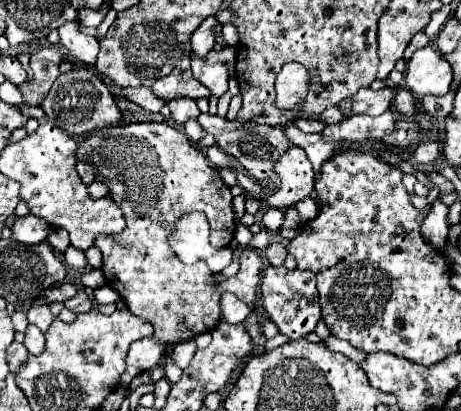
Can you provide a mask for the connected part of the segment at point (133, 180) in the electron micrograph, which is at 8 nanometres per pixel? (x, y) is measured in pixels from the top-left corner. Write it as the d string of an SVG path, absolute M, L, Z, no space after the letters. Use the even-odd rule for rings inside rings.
M137 122L137 124L127 124L127 126L115 126L115 128L105 128L97 130L91 136L83 138L79 142L77 150L77 160L87 158L95 168L97 168L97 178L103 180L109 186L109 194L115 198L115 202L121 206L127 226L119 236L97 236L95 246L103 252L103 274L107 280L107 286L115 288L119 296L123 298L125 306L133 312L133 316L139 316L141 320L147 320L155 332L151 338L143 338L131 344L129 354L127 354L127 370L121 376L121 384L129 386L131 380L147 370L155 370L161 360L165 358L165 350L169 346L175 346L179 342L193 340L199 334L211 332L215 324L221 320L221 298L225 292L235 294L241 302L245 302L251 308L251 314L243 320L243 326L247 328L253 346L257 348L261 344L261 322L259 322L259 282L261 274L265 270L261 256L257 250L247 248L247 252L241 252L239 256L239 272L231 278L225 278L217 282L219 274L211 272L203 260L187 266L183 264L177 254L169 246L169 236L175 232L177 220L183 214L189 212L203 212L209 220L211 226L211 246L219 246L219 238L227 239L227 244L231 242L235 232L235 214L231 208L231 192L229 186L221 180L219 170L211 166L211 162L203 156L203 152L185 136L181 130L169 126L167 122Z

